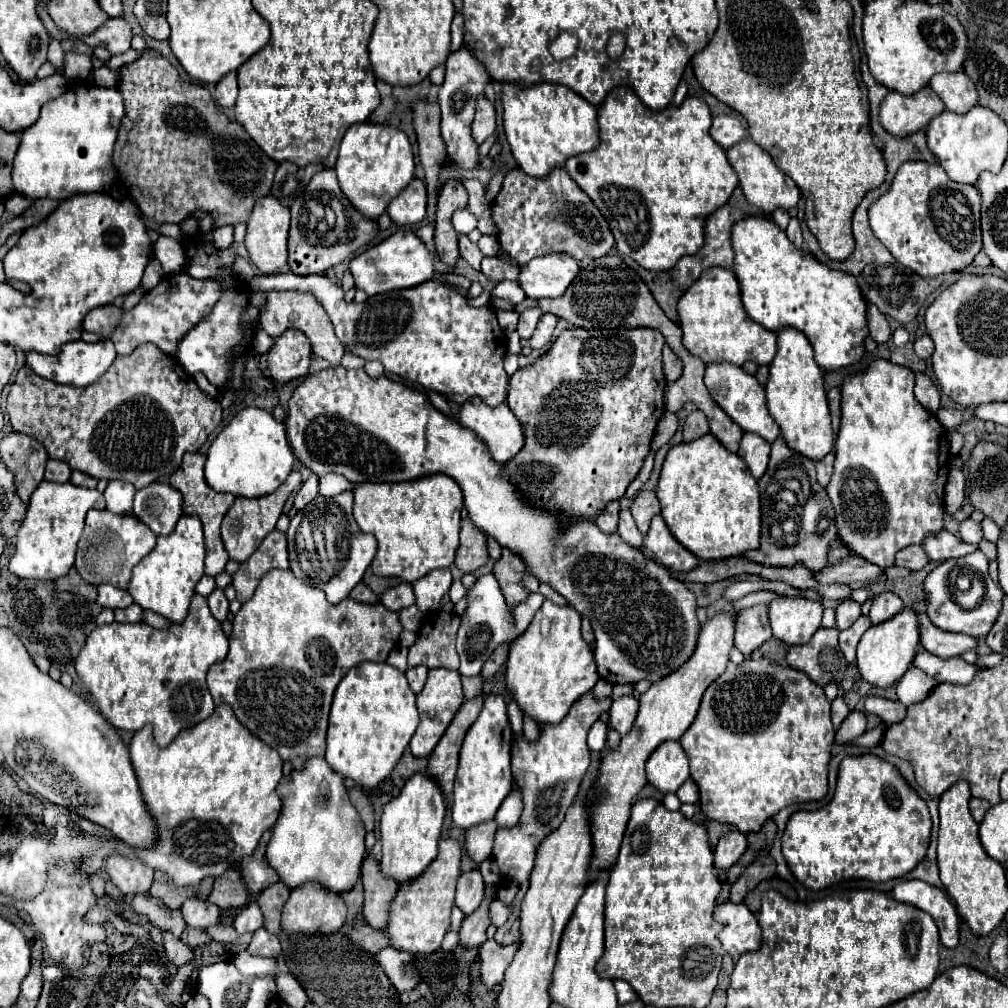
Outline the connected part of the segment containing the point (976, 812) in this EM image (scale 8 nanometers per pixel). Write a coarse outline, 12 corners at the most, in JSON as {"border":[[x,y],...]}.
{"border":[[980,798],[970,800],[970,812],[976,822],[982,822],[990,802]]}

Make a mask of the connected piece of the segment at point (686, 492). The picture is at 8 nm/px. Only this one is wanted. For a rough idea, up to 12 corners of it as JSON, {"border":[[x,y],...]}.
{"border":[[712,434],[668,452],[656,494],[700,560],[760,548],[758,480]]}

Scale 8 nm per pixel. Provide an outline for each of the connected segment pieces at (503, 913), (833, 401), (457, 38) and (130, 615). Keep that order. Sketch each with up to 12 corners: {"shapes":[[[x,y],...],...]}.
{"shapes":[[[496,900],[490,906],[492,924],[502,926],[510,916],[510,904]],[[840,388],[828,392],[832,426],[840,426]],[[462,14],[454,16],[450,52],[462,46]],[[138,604],[116,610],[116,622],[146,622]]]}

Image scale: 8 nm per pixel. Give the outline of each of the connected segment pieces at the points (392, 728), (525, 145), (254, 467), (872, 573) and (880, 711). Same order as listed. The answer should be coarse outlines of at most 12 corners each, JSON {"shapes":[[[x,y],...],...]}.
{"shapes":[[[388,662],[334,692],[326,760],[376,788],[402,758],[416,694]],[[502,84],[518,168],[592,152],[598,110],[566,86]],[[240,410],[212,440],[204,478],[258,498],[292,472],[284,424]],[[858,556],[812,572],[818,584],[850,584],[880,576],[880,568]],[[866,698],[866,710],[894,724],[906,718],[906,706],[898,700]]]}

